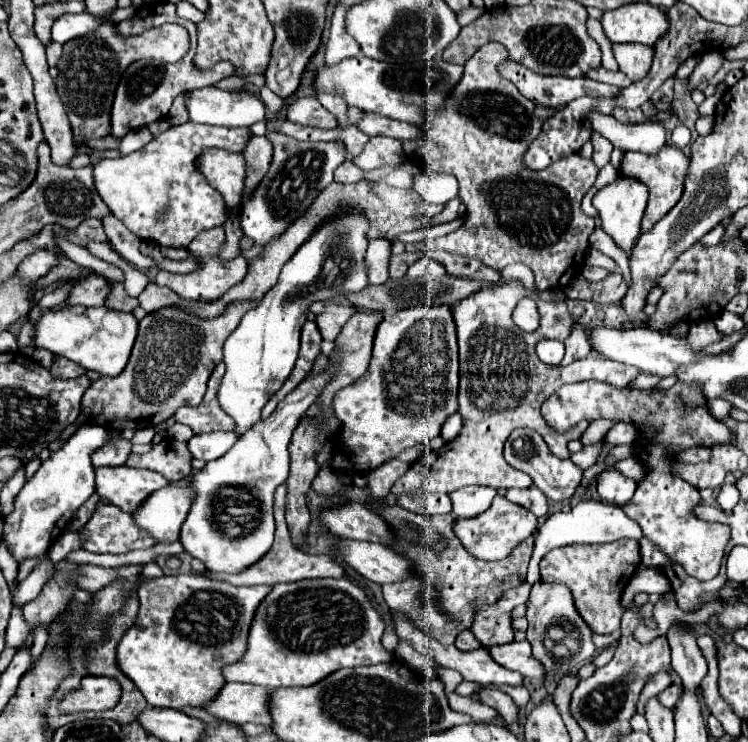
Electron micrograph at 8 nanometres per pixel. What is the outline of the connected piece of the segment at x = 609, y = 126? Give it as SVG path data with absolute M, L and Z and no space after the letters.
M600 112L588 114L594 130L604 136L614 148L628 152L656 154L666 144L666 130L658 122L622 124L614 116L602 116Z

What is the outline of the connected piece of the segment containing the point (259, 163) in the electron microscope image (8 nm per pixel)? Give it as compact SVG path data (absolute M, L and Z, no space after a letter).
M252 136L244 148L246 158L246 188L244 192L252 192L256 184L264 178L272 162L272 142L266 136Z

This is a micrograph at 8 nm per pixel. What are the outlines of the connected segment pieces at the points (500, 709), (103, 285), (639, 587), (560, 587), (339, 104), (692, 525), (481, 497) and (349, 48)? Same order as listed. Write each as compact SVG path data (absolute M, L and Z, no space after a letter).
M488 688L488 690L482 690L480 696L486 706L494 708L504 718L506 726L514 724L518 720L518 706L514 704L514 700L506 692L502 692L498 688Z
M92 274L88 276L84 282L76 284L66 300L66 304L82 304L82 306L104 306L108 294L110 294L110 288L112 284L98 276L98 274Z
M646 568L646 570L640 570L632 580L630 584L626 586L624 594L622 594L622 604L628 606L630 600L638 594L638 592L648 592L648 594L668 594L672 588L668 584L668 578L664 576L662 570L658 568Z
M536 582L526 602L526 620L528 620L526 634L532 644L532 652L536 660L544 664L546 678L562 678L576 664L594 658L596 646L592 642L592 630L588 630L588 624L576 612L572 594L568 592L568 588L564 588L564 584Z
M330 92L330 94L316 93L316 98L322 106L338 118L338 126L346 128L346 108L348 108L346 100L338 92Z
M596 380L576 382L558 388L548 400L544 400L542 416L550 428L560 432L568 432L580 420L592 422L596 418L616 418L638 426L638 456L646 466L646 478L638 484L632 500L622 506L624 512L640 524L644 536L660 546L672 562L682 564L690 576L712 580L718 574L730 530L724 524L698 520L694 516L694 506L700 502L698 490L670 472L674 452L694 446L728 444L728 440L732 440L732 432L708 412L706 398L698 386L678 382L666 392L650 392L614 388Z
M468 486L458 492L452 492L452 504L454 504L454 514L458 518L472 518L478 516L480 512L486 512L492 500L496 498L494 488L484 488L484 486Z
M338 4L332 16L332 26L330 26L330 40L326 46L326 64L338 64L338 60L354 58L360 56L360 46L352 36L346 34L346 12L348 4Z

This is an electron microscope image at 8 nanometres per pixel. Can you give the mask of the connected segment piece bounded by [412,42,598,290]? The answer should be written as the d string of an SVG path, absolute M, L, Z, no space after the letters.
M484 44L466 62L464 76L448 96L446 106L440 112L434 112L430 116L430 122L422 128L428 140L424 140L422 144L418 140L416 146L422 148L422 156L428 160L434 172L448 172L456 176L456 180L460 182L458 198L466 206L466 214L462 226L452 234L412 244L412 248L422 252L446 250L452 254L478 258L496 272L506 268L510 262L524 262L532 268L536 286L540 290L562 290L574 276L580 274L586 250L590 248L588 236L594 230L594 218L586 216L580 210L580 200L594 184L598 168L590 158L584 158L580 154L564 156L564 160L556 160L556 164L550 164L544 170L524 168L524 152L540 134L544 120L534 114L536 104L524 98L510 80L504 80L500 76L498 66L504 60L508 60L508 50L502 44Z

